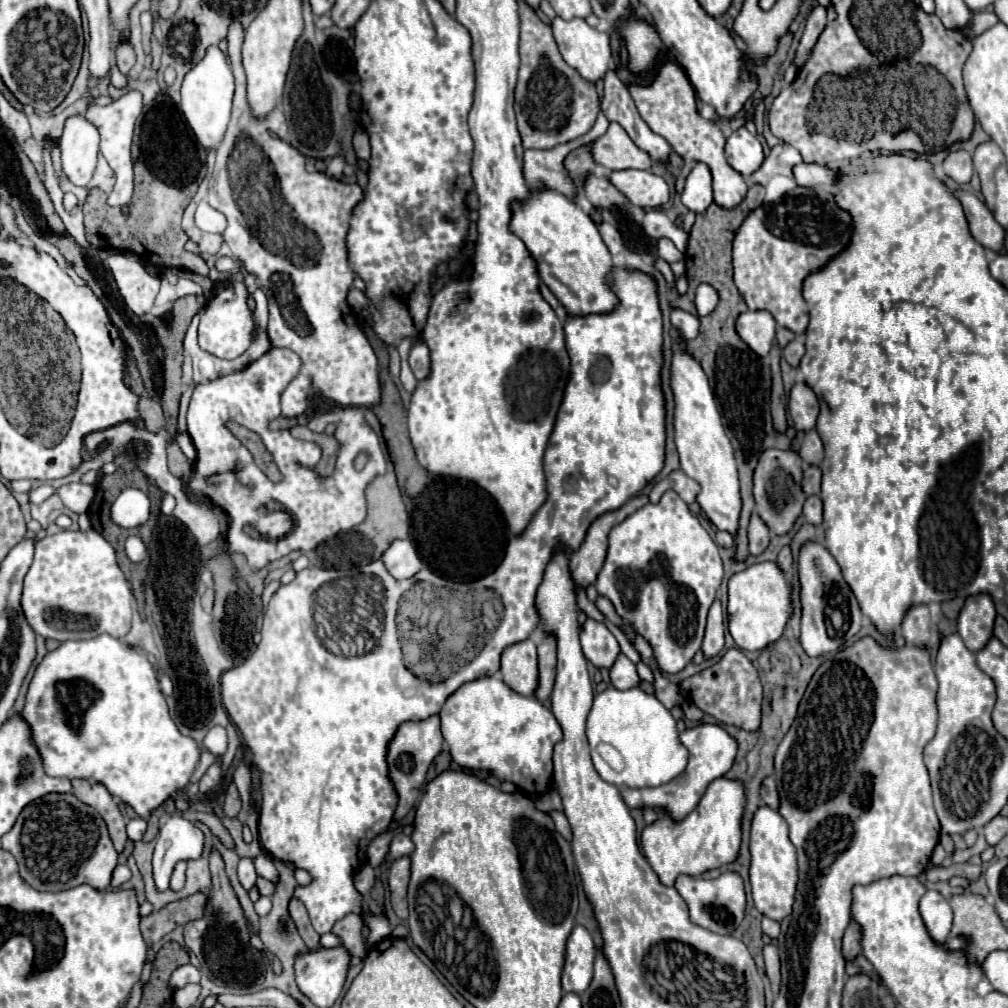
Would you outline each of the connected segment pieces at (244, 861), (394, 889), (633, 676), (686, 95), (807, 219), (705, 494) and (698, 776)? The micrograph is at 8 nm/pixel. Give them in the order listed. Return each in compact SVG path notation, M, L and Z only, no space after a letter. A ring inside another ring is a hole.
M240 858L238 862L238 878L240 878L240 884L250 890L254 884L256 884L256 868L254 868L254 860L252 858Z
M402 856L402 858L394 860L394 864L390 868L390 876L388 876L390 898L392 898L392 904L394 904L394 912L400 920L408 918L408 906L404 908L408 880L410 880L410 858Z
M620 654L618 660L614 662L614 666L610 668L610 678L612 678L612 686L618 690L638 688L642 682L636 672L636 666L624 654Z
M664 56L660 60L660 66L652 78L652 82L648 84L630 84L628 86L630 96L642 116L642 120L648 124L648 128L660 136L664 136L674 152L678 152L682 156L684 162L704 162L714 178L714 202L724 206L724 208L734 208L736 204L740 204L740 200L746 196L746 182L744 178L730 168L730 164L726 162L724 156L724 144L726 138L718 126L718 122L714 120L706 120L700 116L698 108L696 108L696 94L692 84L688 82L684 70L670 60L668 56Z
M804 188L798 196L788 196L782 202L762 204L756 210L748 212L736 236L732 240L732 266L734 266L734 284L744 298L750 310L768 310L776 324L782 328L792 330L796 336L806 332L808 326L808 308L802 298L802 284L812 274L824 268L834 256L850 246L852 240L852 216L850 212L842 210L836 200L834 188Z
M682 336L680 342L672 344L670 388L674 396L674 442L680 456L680 468L700 484L696 502L710 518L710 522L718 530L726 530L734 536L740 516L740 486L732 444L722 428L722 418L718 414L714 394L708 386L706 372L688 352L686 340Z
M698 724L696 728L684 730L680 734L680 742L682 746L686 746L690 758L688 758L688 766L678 776L678 782L668 782L656 788L642 788L642 790L620 788L620 796L628 808L658 808L674 822L680 822L686 814L690 814L696 808L706 786L730 770L732 760L736 756L736 740L730 738L724 732L724 728L716 724Z

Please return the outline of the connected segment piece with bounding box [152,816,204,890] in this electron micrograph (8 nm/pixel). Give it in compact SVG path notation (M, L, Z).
M170 816L160 828L154 850L154 880L158 890L166 890L172 870L180 860L196 860L204 852L204 834L194 824L180 816Z

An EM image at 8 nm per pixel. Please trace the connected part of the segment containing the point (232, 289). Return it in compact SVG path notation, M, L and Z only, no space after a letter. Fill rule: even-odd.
M220 256L216 260L216 268L224 274L228 274L228 278L222 282L222 290L216 290L214 296L210 298L208 306L200 312L200 328L198 328L198 344L202 350L210 352L212 356L224 358L224 360L234 360L240 354L246 352L246 348L250 346L252 338L254 338L254 316L248 308L248 288L246 288L246 270L242 266L240 260L236 260L234 256Z

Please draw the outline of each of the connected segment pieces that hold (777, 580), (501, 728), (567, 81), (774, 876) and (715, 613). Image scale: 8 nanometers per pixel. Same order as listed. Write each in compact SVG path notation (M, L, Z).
M758 562L728 582L728 628L742 650L762 650L776 642L792 618L792 586L776 562Z
M500 676L480 678L462 684L444 704L442 736L452 760L464 770L486 770L500 782L516 784L528 798L542 798L552 788L554 744L562 740L562 728L552 710L538 698L526 698L512 692Z
M520 6L520 72L516 84L516 120L524 148L552 148L586 134L600 110L598 94L574 68L570 68L556 46L552 28L530 8Z
M760 806L752 818L750 856L750 886L754 906L760 914L780 922L784 916L788 916L792 896L796 892L796 850L788 838L788 824L768 806Z
M716 598L708 614L708 626L706 626L706 636L702 644L704 658L714 658L722 648L724 648L724 618L722 618L720 600Z

